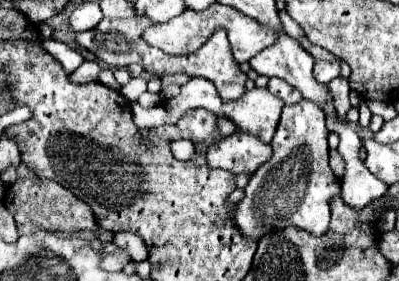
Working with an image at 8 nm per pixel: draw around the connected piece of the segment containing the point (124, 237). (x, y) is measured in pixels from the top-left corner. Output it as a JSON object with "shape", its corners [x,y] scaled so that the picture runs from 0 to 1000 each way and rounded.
{"shape":[[[296,826],[286,840],[286,868],[311,890],[336,932],[351,932],[351,925],[366,925],[371,918],[371,890],[361,883],[361,861],[346,840],[326,833],[326,826]]]}

